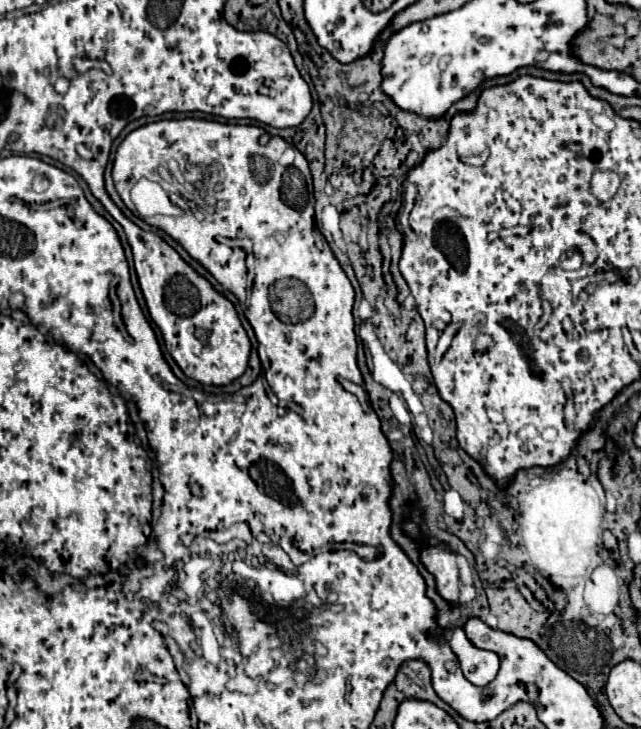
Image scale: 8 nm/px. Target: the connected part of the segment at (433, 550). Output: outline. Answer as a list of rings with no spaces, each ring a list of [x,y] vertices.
[[[437,544],[421,550],[421,562],[431,574],[435,574],[439,594],[455,604],[459,598],[459,570],[455,554],[447,552],[443,544]]]

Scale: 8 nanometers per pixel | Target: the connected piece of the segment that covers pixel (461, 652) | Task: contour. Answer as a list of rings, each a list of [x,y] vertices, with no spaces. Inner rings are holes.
[[[455,628],[451,634],[451,650],[455,652],[465,678],[475,686],[487,686],[499,672],[499,656],[489,650],[481,650],[469,642],[463,628]]]

